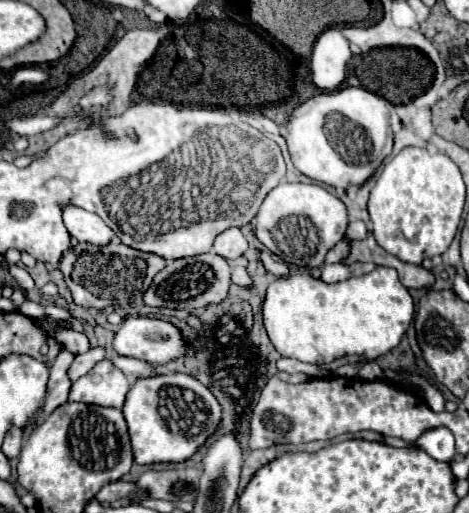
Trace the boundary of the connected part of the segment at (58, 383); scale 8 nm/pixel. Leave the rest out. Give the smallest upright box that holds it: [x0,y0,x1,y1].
[23,350,73,436]

